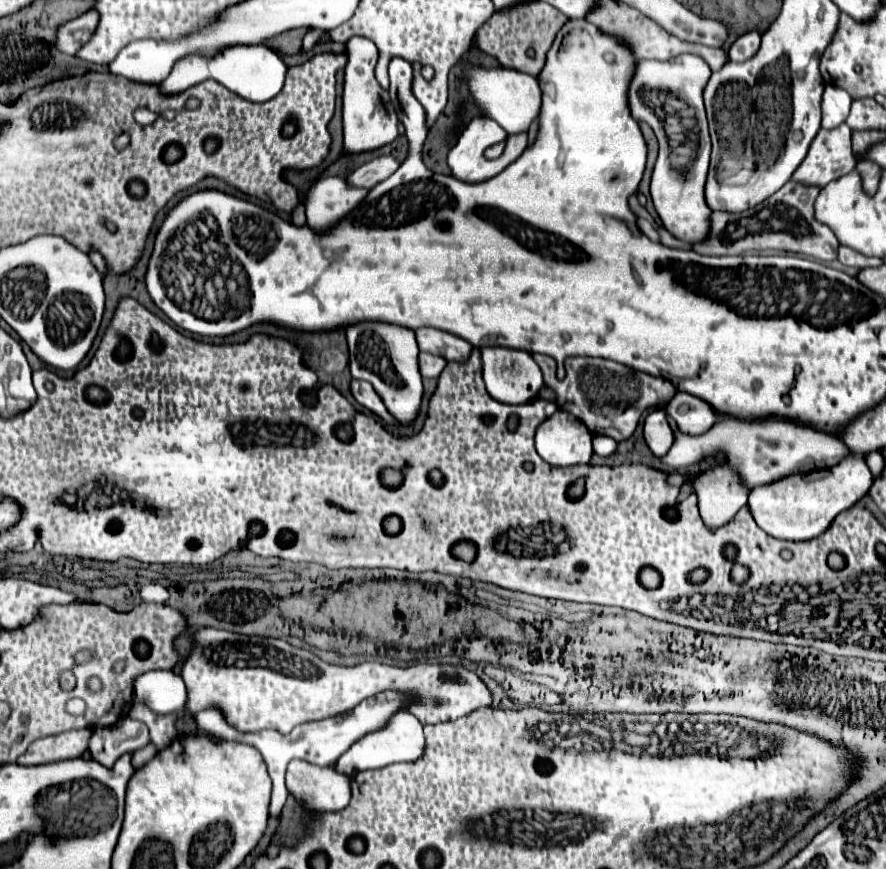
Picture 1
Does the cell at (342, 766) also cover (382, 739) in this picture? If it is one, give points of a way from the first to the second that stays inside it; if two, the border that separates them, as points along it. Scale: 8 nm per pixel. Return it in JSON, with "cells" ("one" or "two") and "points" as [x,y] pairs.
{"cells":"one","points":[[364,754]]}

